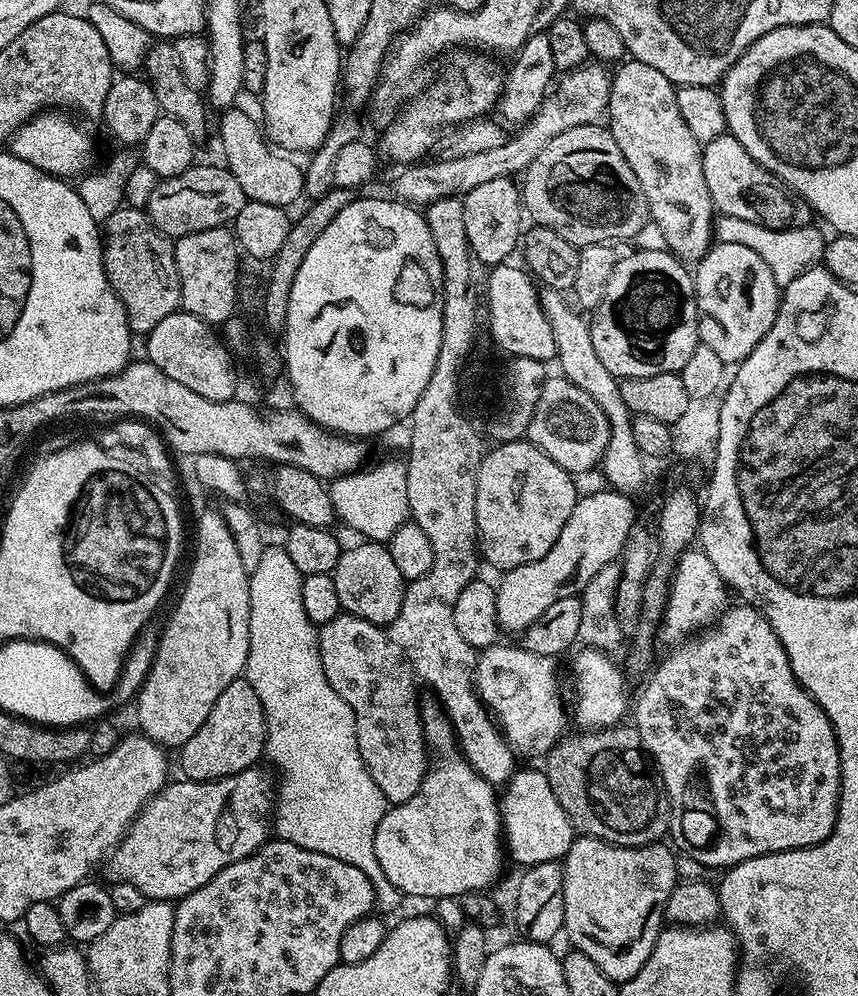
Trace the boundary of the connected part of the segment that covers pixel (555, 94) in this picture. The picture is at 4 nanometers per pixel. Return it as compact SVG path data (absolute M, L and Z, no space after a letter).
M589 62L573 72L563 73L555 81L554 87L544 97L540 109L519 129L516 140L505 139L502 146L486 150L482 154L466 154L466 158L433 159L434 162L413 162L396 176L395 199L413 206L427 206L447 196L463 197L474 186L490 182L490 178L515 177L542 154L542 146L558 134L574 126L595 124L608 111L612 78L609 69L600 62Z

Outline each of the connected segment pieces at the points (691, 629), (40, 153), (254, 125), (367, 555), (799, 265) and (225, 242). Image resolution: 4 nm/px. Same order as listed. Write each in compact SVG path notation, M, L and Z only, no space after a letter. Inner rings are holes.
M702 550L684 552L677 559L668 589L668 604L664 607L662 619L662 636L672 640L671 642L680 642L693 635L701 626L711 625L726 607L724 592L726 593L726 585L718 570L714 570L714 562L710 562L710 558L706 558Z
M45 110L39 116L27 120L12 135L10 151L13 156L22 158L22 162L30 162L30 166L38 166L38 170L48 172L61 178L80 178L93 167L92 136L80 124L67 120L67 115L56 110ZM88 168L88 169L87 169Z
M233 106L225 109L219 116L218 136L224 154L225 167L241 183L243 193L249 200L290 208L304 193L304 171L293 159L277 154L267 142L265 133L259 124L246 112ZM276 155L280 156L276 156ZM288 159L288 160L286 160Z
M360 542L353 548L345 547L338 558L338 566L331 572L334 586L338 590L341 609L351 616L375 624L389 624L398 618L402 610L402 598L406 582L394 558L390 558L387 547L380 542Z
M720 216L714 224L714 236L719 243L738 242L738 246L750 246L770 266L774 274L774 282L781 286L790 283L798 274L807 268L815 268L823 261L826 236L816 229L816 226L807 228L783 228L774 230L766 226L758 226L758 222L746 222L742 218Z
M227 227L198 230L194 234L175 237L174 262L178 266L180 279L180 308L203 320L208 326L223 326L226 321L233 319L237 315L236 279L240 276L240 260L242 253L236 237Z

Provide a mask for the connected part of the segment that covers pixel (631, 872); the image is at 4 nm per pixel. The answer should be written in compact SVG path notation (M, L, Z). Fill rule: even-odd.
M583 834L573 839L568 855L562 861L564 932L572 943L571 947L586 954L586 958L591 958L598 965L598 970L602 970L602 974L606 974L611 980L629 980L634 978L634 974L638 974L638 970L642 970L642 966L646 966L646 958L650 958L665 923L664 907L678 883L676 858L677 853L664 842L627 848Z

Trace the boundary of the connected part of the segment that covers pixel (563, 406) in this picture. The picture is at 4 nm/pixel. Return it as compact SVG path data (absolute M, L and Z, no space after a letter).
M553 375L545 379L534 406L534 414L528 423L526 439L535 448L543 450L562 470L573 474L588 472L599 465L606 454L606 442L610 442L610 422L602 414L602 406L565 376Z

